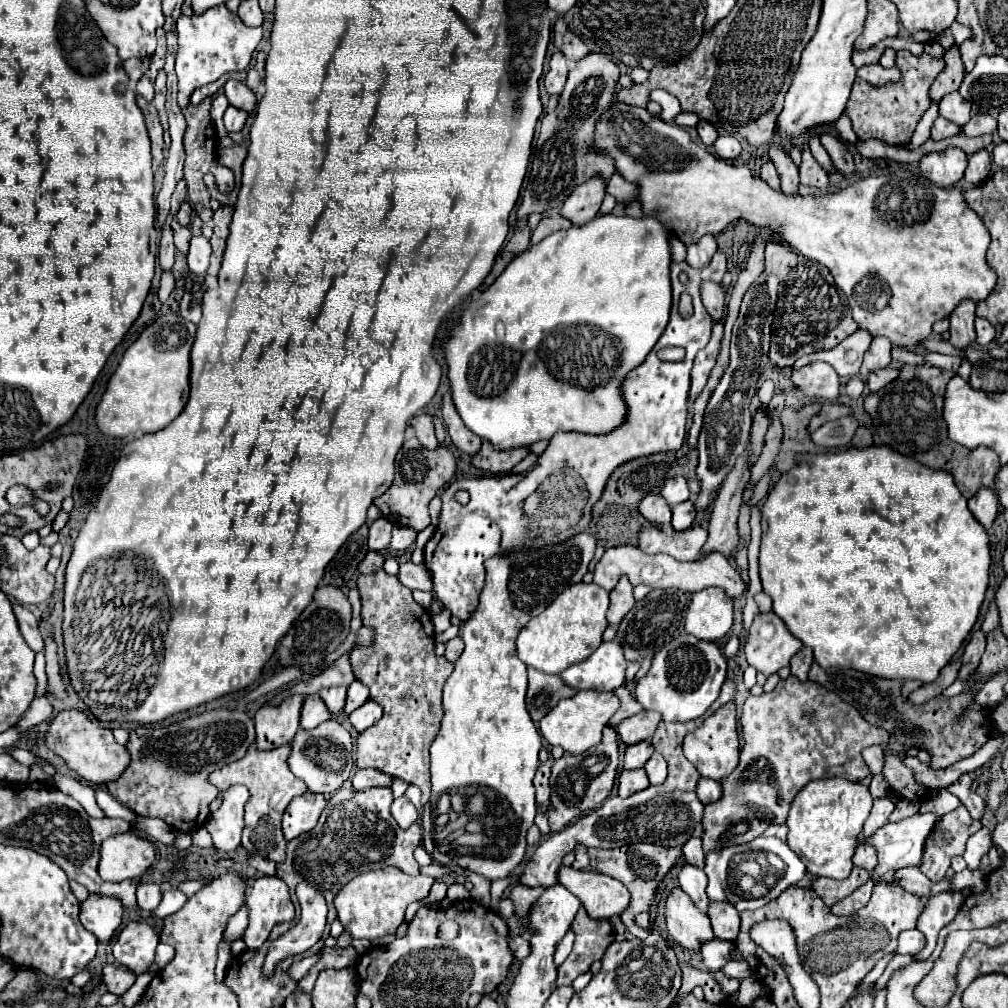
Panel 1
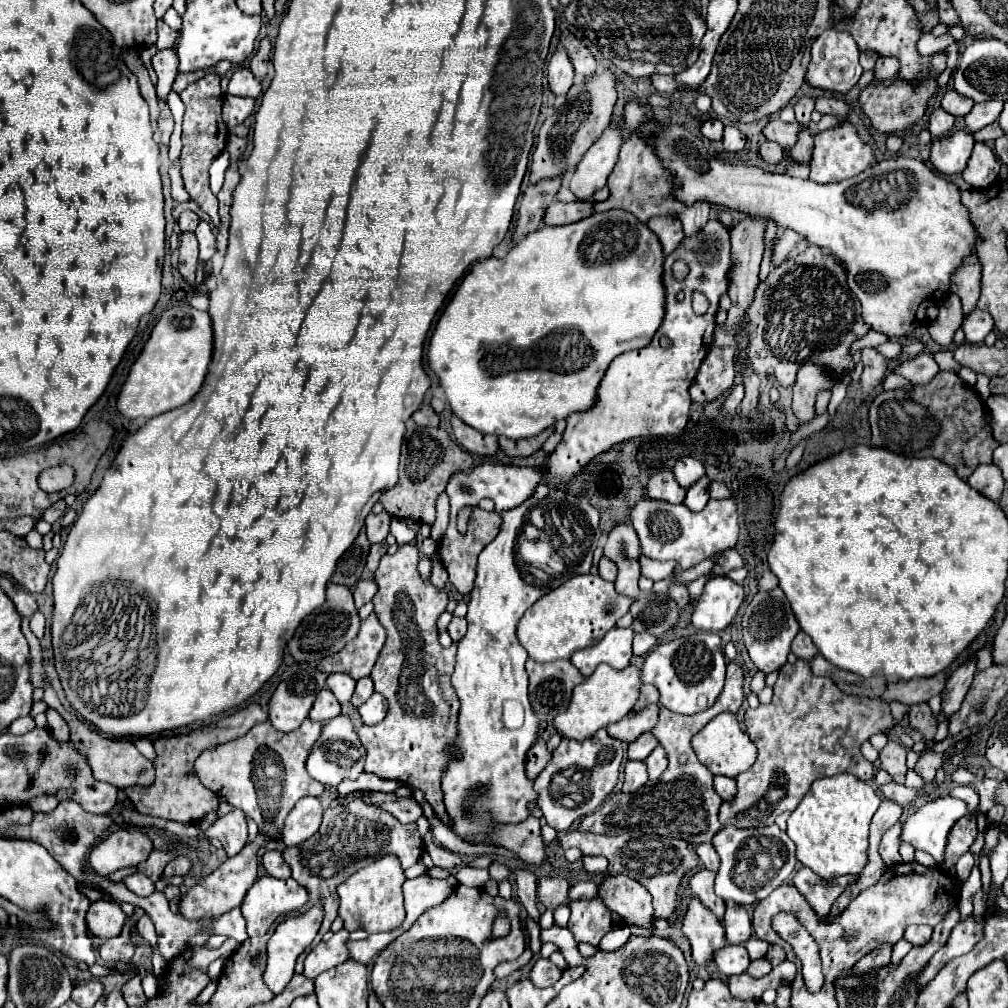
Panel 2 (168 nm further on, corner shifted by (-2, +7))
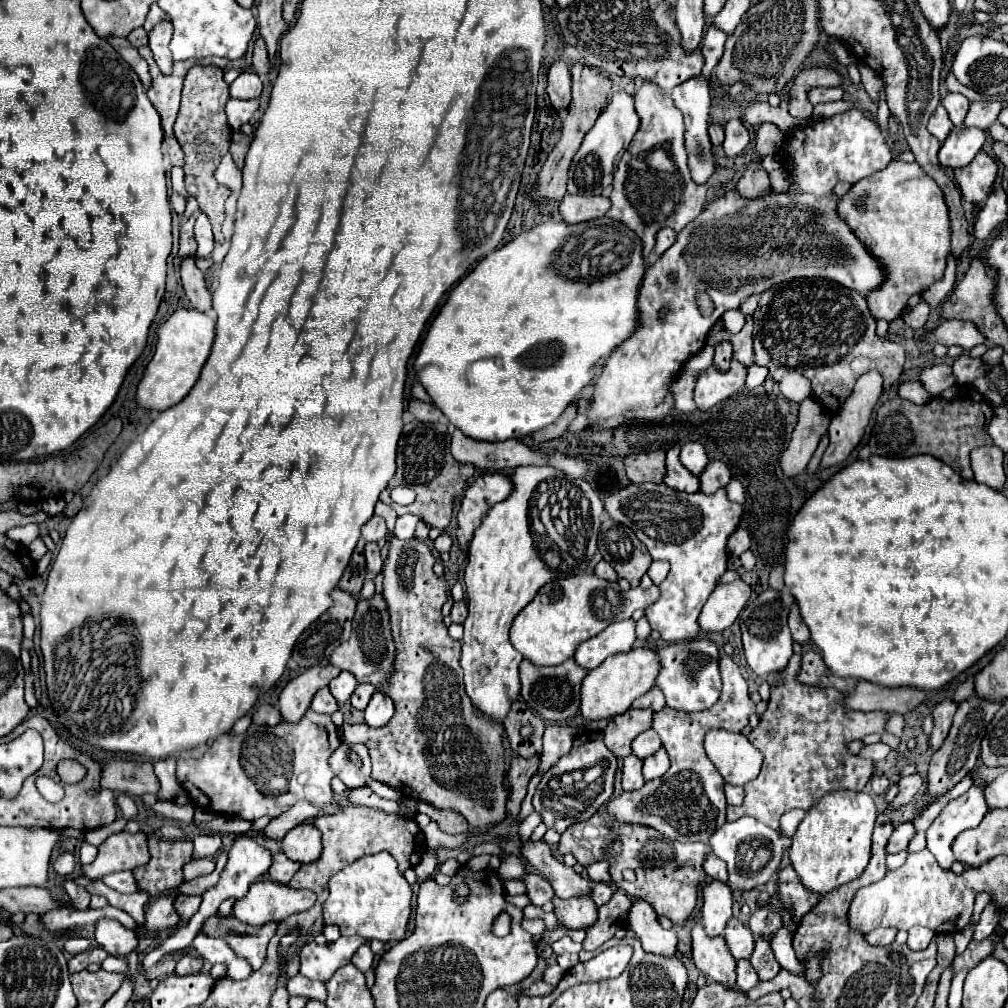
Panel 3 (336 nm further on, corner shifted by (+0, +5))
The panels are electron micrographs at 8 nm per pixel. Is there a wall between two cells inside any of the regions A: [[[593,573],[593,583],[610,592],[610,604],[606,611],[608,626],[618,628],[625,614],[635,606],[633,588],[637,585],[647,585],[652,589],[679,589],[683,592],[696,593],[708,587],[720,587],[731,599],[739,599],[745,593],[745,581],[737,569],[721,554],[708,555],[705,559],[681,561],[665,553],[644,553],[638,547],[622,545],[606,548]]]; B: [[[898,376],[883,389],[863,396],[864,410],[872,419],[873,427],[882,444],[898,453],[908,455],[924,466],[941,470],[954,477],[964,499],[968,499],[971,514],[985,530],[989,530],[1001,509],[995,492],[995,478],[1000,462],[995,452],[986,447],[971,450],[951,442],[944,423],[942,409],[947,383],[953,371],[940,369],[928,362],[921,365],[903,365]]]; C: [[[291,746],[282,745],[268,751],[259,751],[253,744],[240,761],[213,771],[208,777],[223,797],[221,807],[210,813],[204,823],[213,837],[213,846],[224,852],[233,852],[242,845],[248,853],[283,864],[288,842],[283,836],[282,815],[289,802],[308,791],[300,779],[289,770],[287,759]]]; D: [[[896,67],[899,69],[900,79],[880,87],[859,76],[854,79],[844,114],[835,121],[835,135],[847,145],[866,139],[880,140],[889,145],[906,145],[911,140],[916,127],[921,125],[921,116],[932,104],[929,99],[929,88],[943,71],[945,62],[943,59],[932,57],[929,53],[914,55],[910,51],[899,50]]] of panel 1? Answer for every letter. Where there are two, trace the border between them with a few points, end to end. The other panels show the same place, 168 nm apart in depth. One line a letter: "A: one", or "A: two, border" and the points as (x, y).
A: two, border (634, 585), (624, 576), (610, 591)
B: two, border (994, 491), (983, 486), (968, 499)
C: two, border (220, 792), (232, 783), (243, 784), (250, 792), (250, 797), (243, 807), (241, 844)
D: two, border (844, 113), (849, 119), (851, 128), (858, 139)

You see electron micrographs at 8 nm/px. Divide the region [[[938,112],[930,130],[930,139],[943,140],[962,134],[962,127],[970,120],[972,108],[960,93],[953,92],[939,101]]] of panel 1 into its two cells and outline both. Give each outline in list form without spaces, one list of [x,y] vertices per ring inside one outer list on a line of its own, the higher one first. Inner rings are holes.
[[[953,92],[945,95],[938,103],[939,115],[948,119],[952,123],[960,125],[962,128],[970,120],[972,108],[971,104],[963,99],[960,93]]]
[[[938,115],[937,119],[934,119],[931,127],[930,139],[943,140],[960,134],[962,134],[960,125],[952,123],[948,119],[945,119],[945,117]]]

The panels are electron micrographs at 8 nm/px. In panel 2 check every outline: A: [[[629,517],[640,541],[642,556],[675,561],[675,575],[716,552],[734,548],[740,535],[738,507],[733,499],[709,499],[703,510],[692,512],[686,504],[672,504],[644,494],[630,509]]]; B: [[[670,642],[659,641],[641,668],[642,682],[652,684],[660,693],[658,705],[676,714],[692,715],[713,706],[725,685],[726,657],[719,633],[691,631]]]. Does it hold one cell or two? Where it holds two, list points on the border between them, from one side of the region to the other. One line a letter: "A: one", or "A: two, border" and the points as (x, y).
A: one
B: one

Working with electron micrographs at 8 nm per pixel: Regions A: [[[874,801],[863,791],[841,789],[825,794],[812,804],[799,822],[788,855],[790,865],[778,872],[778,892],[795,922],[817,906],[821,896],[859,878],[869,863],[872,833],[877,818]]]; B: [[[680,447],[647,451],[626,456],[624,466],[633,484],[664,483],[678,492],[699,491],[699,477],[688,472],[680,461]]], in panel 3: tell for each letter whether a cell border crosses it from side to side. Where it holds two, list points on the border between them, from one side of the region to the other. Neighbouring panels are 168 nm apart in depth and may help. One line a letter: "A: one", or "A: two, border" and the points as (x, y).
A: two, border (791, 865), (799, 880), (813, 892), (818, 892), (821, 895)
B: two, border (666, 450), (665, 471), (662, 475), (662, 482)

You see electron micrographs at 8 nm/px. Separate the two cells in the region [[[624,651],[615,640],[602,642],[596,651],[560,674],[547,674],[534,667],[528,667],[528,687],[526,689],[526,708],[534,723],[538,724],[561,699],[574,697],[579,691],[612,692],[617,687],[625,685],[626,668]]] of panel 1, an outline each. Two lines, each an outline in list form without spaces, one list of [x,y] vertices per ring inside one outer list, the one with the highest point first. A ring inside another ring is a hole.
[[[615,640],[602,642],[596,651],[565,671],[559,677],[576,691],[612,692],[625,685],[626,668],[624,651]]]
[[[528,667],[528,687],[526,708],[534,723],[538,724],[561,699],[577,694],[575,688],[568,687],[559,674],[547,674],[534,667]]]

